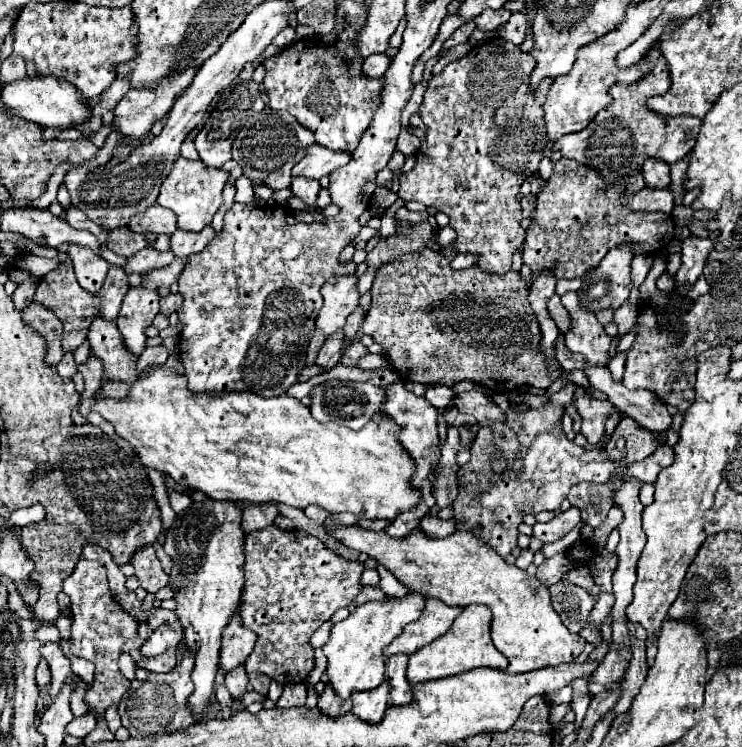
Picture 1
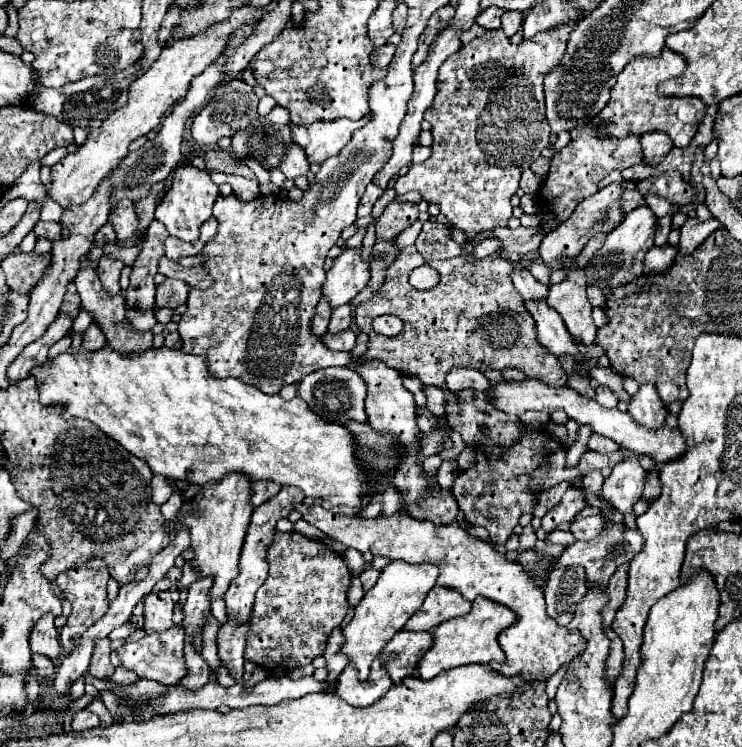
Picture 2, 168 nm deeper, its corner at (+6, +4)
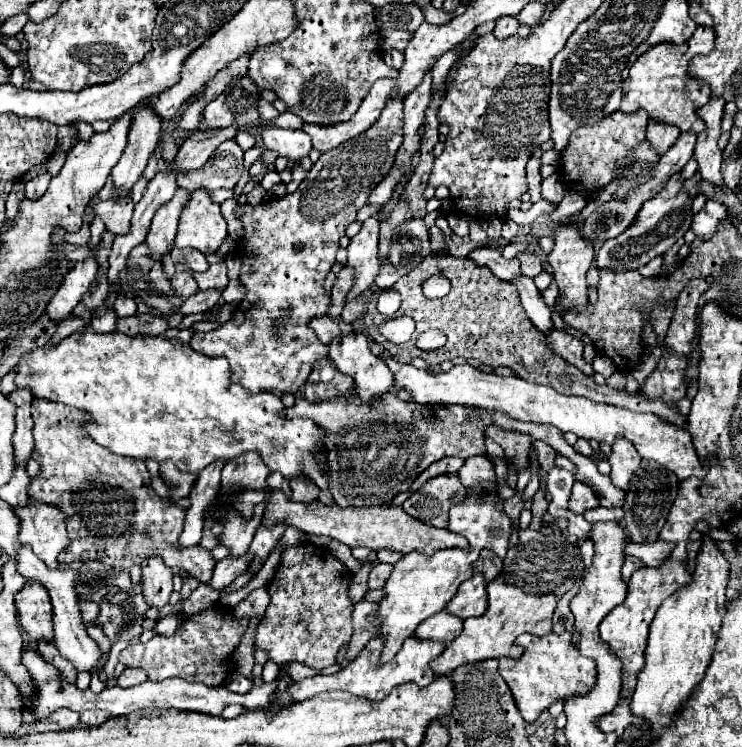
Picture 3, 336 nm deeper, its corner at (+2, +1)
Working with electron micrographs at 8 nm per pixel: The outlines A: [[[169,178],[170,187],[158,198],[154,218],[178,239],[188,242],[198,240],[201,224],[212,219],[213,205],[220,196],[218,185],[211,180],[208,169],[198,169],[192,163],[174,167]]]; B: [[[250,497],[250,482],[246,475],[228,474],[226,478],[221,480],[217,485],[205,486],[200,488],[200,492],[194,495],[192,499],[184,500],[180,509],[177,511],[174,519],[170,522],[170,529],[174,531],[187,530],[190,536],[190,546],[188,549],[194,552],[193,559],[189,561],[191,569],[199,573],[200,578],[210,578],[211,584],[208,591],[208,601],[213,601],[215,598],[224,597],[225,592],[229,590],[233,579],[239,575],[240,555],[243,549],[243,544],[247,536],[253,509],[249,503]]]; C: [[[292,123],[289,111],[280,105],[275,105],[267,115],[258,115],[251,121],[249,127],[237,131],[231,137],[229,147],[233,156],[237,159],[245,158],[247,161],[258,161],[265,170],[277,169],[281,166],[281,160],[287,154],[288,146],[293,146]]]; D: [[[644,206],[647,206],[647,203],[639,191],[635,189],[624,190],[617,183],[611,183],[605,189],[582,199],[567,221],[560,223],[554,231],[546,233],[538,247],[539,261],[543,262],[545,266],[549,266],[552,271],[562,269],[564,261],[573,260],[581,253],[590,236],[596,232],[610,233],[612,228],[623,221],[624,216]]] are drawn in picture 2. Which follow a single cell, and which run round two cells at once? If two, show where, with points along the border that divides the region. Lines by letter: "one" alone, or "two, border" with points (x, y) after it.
A: one
B: one
C: one
D: two, border (624, 190), (618, 198), (620, 211), (624, 215)

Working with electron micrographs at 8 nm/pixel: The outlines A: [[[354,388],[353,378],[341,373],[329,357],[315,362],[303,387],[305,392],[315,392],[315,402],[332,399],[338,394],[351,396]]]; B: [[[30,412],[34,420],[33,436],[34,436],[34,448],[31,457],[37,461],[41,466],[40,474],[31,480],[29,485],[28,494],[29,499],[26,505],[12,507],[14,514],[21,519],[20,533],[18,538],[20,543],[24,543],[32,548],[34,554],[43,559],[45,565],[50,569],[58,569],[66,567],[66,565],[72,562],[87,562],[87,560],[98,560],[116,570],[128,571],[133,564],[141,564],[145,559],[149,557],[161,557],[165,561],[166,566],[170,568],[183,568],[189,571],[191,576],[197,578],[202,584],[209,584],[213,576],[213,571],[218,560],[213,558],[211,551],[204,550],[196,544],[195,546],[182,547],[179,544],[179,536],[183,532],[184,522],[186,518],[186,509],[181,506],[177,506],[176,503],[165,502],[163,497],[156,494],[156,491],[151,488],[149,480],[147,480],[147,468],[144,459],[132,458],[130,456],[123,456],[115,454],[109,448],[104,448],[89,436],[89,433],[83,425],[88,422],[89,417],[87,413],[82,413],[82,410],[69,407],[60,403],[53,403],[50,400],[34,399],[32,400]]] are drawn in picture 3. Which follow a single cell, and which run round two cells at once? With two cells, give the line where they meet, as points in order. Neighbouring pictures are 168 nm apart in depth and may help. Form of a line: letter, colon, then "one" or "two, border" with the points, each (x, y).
A: one
B: two, border (29, 497), (56, 505), (66, 516), (69, 538), (67, 545), (57, 557), (61, 566)

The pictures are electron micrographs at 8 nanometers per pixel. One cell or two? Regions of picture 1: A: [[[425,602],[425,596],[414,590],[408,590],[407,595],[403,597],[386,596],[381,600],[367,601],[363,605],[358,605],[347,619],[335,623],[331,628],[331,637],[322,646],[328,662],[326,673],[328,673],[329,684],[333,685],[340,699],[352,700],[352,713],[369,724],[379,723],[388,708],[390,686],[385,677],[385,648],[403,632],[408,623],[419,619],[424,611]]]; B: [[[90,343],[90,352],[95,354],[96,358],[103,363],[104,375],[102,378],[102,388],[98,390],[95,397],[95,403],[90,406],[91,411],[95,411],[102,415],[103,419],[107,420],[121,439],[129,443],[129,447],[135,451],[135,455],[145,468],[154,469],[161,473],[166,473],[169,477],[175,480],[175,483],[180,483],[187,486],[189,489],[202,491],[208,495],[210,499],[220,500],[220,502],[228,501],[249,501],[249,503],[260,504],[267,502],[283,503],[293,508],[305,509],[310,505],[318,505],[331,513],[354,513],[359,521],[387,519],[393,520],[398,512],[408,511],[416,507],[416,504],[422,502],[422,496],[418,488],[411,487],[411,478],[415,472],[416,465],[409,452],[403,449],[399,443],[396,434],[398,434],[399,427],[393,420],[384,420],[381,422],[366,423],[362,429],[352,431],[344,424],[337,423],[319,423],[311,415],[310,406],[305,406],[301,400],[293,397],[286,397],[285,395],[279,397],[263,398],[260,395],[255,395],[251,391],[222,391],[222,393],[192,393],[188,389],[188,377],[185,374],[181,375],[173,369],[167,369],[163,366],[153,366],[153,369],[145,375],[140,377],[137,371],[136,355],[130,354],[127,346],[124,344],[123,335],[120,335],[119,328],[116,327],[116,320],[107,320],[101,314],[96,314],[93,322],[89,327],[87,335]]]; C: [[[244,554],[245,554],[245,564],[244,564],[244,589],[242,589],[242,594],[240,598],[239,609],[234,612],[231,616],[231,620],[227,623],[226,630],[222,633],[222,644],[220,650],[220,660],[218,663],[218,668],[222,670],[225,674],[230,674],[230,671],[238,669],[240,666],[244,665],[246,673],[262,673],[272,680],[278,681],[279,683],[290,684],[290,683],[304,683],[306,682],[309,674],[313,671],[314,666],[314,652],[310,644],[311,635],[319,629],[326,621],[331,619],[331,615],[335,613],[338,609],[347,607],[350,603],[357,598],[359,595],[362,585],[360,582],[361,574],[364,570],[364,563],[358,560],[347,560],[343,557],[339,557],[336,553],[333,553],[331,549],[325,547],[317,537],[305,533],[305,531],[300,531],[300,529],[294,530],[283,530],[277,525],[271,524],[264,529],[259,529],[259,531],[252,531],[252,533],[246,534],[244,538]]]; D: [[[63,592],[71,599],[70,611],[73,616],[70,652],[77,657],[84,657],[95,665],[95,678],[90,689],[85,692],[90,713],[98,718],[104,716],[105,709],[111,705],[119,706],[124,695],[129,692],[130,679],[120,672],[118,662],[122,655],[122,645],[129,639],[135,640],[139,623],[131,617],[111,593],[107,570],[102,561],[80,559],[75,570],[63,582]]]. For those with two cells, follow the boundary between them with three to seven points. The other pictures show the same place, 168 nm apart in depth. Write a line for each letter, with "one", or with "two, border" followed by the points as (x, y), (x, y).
A: two, border (385, 680), (369, 690), (355, 691), (349, 697), (350, 699)
B: two, border (138, 375), (124, 396), (96, 397)
C: two, border (239, 609), (239, 616), (242, 622), (257, 636), (253, 649), (242, 664)
D: one

